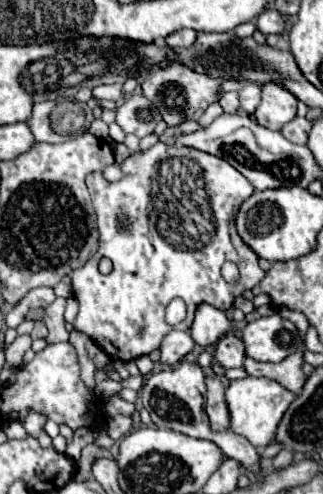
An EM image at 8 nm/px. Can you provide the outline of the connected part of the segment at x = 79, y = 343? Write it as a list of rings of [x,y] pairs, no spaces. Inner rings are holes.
[[[78,330],[70,332],[70,344],[78,352],[78,360],[80,360],[80,368],[82,368],[82,380],[92,390],[94,388],[94,370],[96,370],[94,356],[100,352],[100,346],[90,336],[86,336]]]

